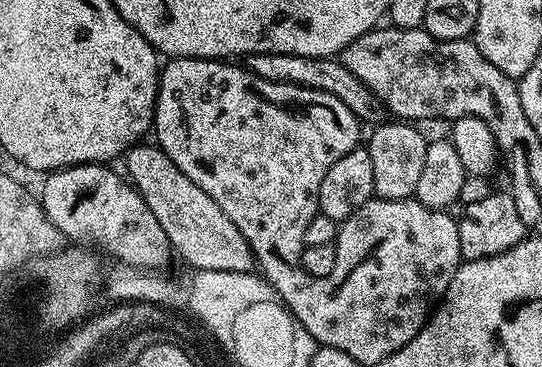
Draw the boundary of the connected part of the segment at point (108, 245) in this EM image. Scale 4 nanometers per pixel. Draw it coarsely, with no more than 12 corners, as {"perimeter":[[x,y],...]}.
{"perimeter":[[107,164],[50,171],[64,239],[162,271],[165,228]]}

